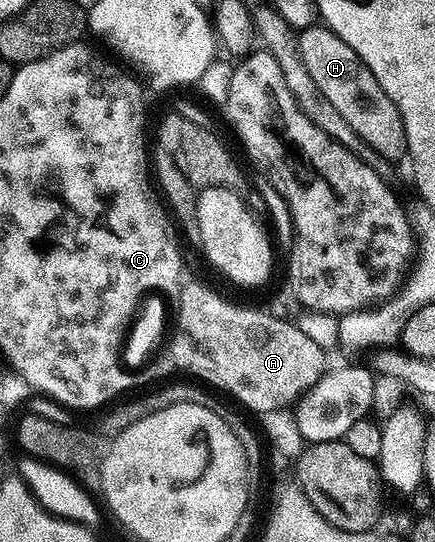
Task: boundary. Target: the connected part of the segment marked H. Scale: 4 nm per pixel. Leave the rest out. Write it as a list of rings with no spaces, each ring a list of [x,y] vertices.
[[[324,26],[300,29],[295,36],[295,49],[307,68],[310,85],[321,91],[322,98],[341,115],[342,122],[383,159],[404,161],[409,147],[403,118],[359,54]]]

